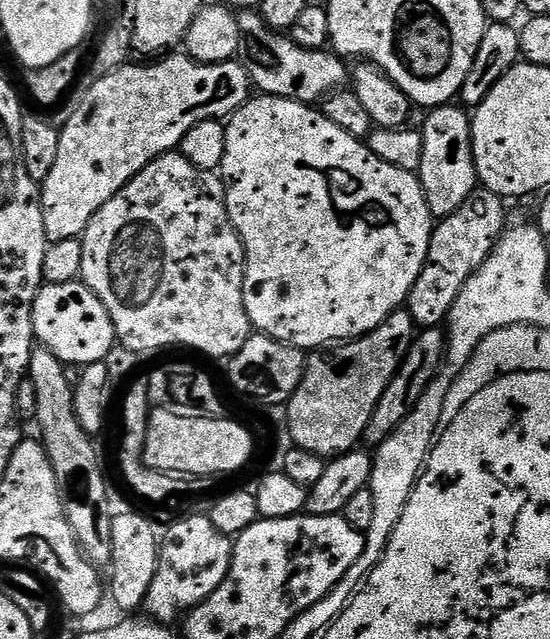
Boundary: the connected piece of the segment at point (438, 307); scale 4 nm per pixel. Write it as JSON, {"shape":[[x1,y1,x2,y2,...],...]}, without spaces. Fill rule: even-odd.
{"shape":[[480,188,450,216,439,219,433,225,424,267,418,280,414,280,414,288,410,288,406,303,406,311,417,327,436,328,447,319,464,282,488,258,489,251,504,232,504,206,505,199,500,195]]}

